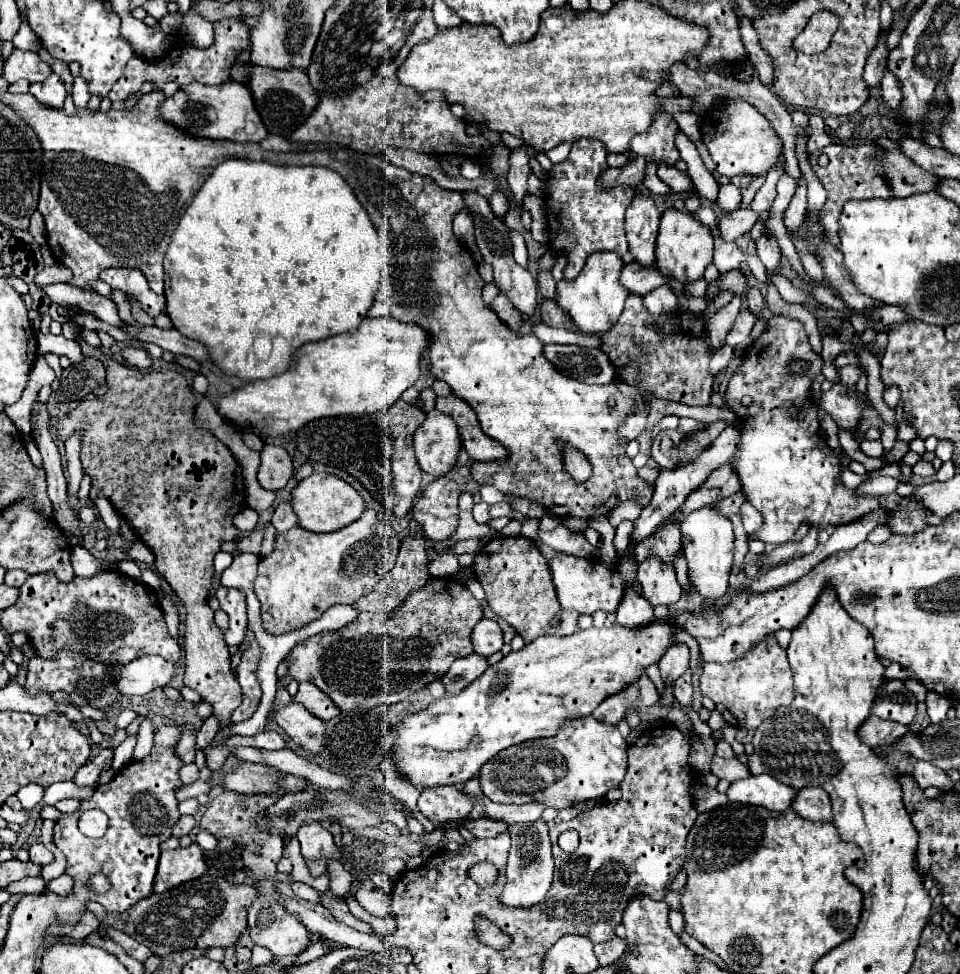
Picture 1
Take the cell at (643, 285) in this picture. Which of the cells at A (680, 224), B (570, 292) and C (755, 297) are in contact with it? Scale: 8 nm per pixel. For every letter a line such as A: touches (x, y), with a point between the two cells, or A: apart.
A: touches (668, 276)
B: touches (620, 283)
C: apart

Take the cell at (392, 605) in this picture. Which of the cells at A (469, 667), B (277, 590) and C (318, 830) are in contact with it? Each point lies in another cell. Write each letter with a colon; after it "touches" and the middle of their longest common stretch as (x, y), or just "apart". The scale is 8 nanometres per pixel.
A: apart
B: touches (384, 575)
C: apart

